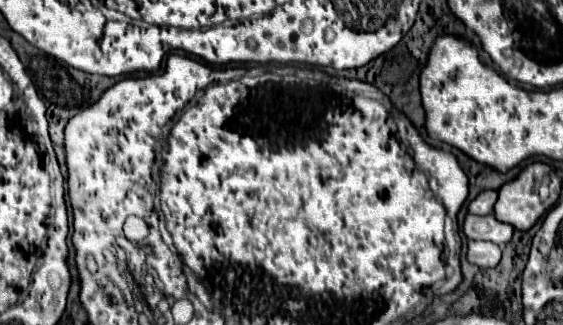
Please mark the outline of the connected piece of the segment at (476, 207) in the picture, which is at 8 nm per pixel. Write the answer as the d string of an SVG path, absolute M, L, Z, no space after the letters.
M484 190L480 192L468 206L470 214L492 214L494 212L494 202L498 200L498 190Z

